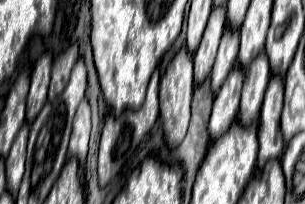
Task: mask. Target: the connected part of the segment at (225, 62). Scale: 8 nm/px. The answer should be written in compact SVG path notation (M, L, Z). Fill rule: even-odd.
M226 27L222 41L220 41L220 49L214 61L214 69L212 69L212 91L216 93L222 85L222 81L226 79L226 73L230 73L230 69L236 65L236 57L238 57L238 31L234 27Z

